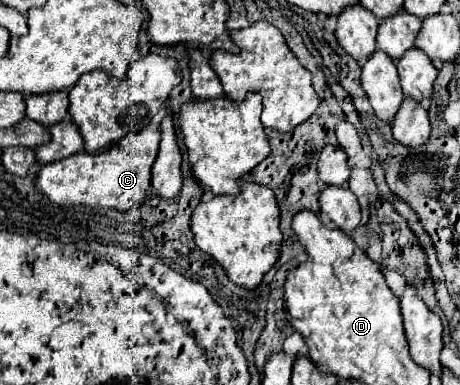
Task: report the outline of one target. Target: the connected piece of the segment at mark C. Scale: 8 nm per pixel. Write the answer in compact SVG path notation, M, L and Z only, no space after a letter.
M146 126L140 132L126 134L118 144L102 154L78 152L74 156L44 164L36 178L36 190L58 206L90 206L132 210L142 206L150 194L152 166L158 156L160 130Z

